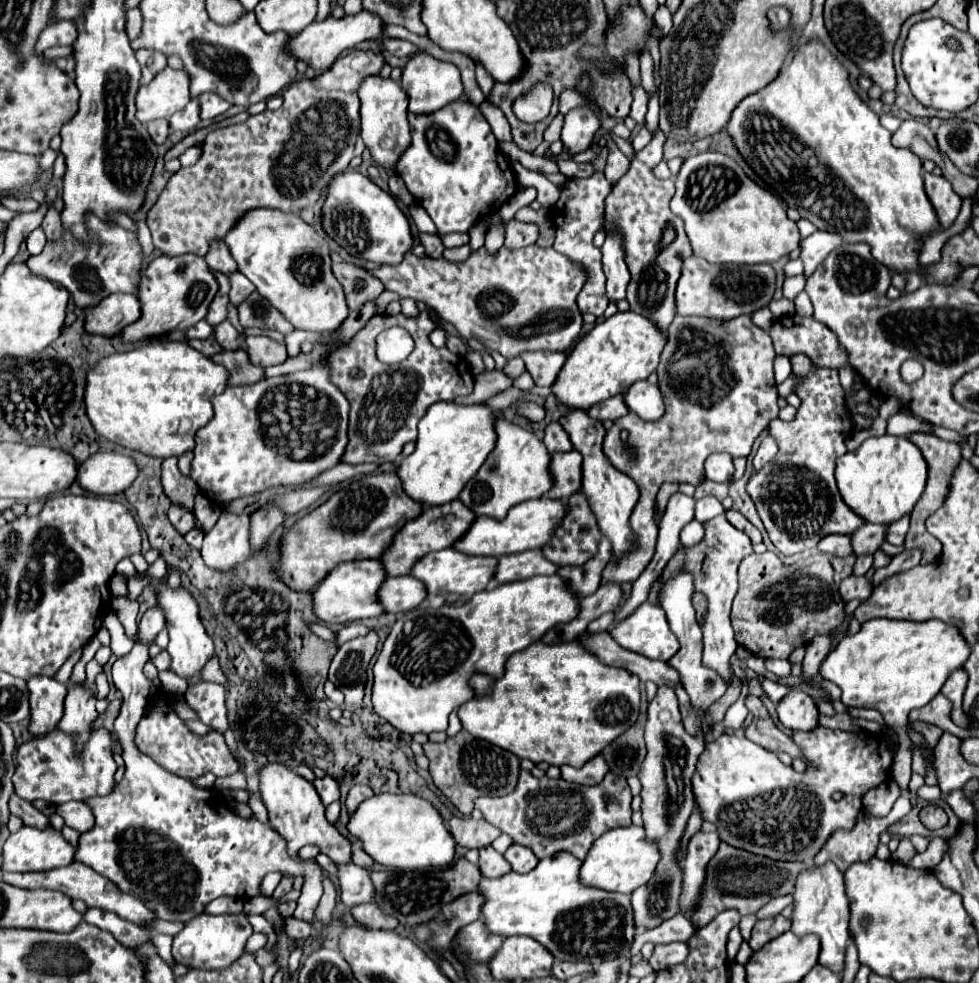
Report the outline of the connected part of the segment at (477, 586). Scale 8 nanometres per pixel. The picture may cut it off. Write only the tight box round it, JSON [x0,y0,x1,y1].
[412,549,498,599]

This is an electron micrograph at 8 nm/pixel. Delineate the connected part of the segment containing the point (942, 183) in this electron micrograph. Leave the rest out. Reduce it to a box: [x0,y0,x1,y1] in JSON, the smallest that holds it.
[924,173,962,231]

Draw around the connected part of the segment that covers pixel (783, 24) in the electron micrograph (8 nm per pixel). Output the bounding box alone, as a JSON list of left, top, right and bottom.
[768,7,790,31]

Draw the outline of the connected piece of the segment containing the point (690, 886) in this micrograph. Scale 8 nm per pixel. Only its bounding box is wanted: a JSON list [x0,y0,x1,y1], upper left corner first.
[680,833,720,917]

